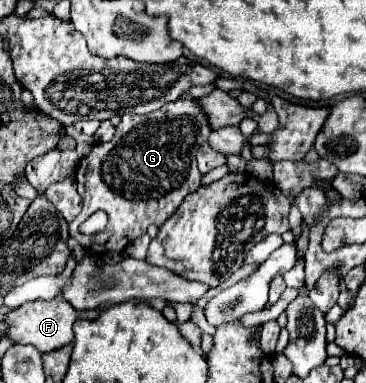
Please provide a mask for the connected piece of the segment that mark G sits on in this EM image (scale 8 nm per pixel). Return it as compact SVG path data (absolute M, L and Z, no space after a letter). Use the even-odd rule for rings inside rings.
M176 100L160 110L154 110L146 116L138 114L124 114L122 122L116 126L116 134L110 142L106 144L94 144L90 154L84 156L76 168L76 182L78 182L78 194L82 196L82 212L76 216L76 220L70 224L70 236L76 238L88 252L122 252L130 242L134 242L138 236L146 234L146 228L150 224L162 226L180 206L180 202L186 198L186 194L194 192L200 188L200 170L196 166L196 152L198 144L206 142L210 136L210 126L208 118L202 112L202 108L196 104L196 100ZM104 210L108 214L108 240L100 246L96 244L98 236L84 236L78 232L78 224L82 224L88 216L94 212Z

